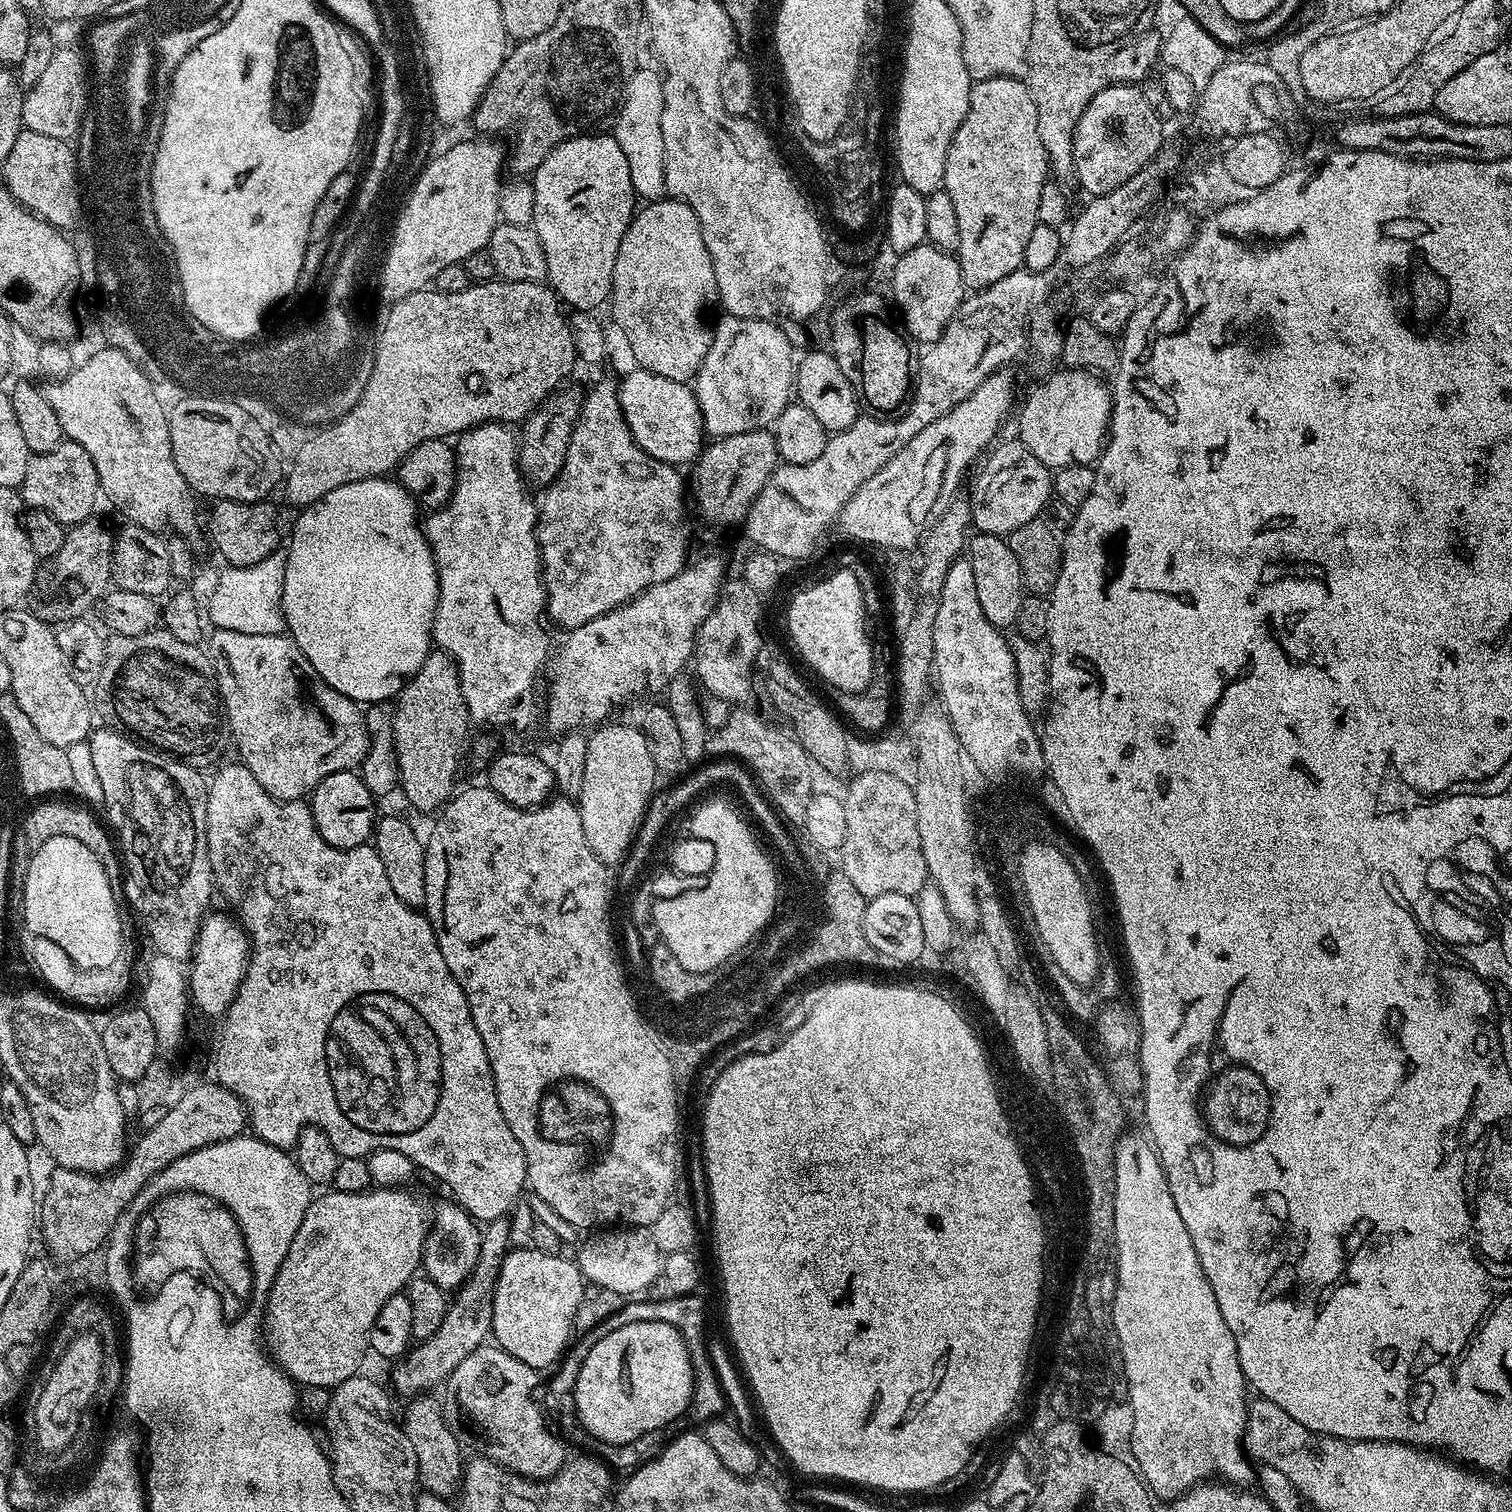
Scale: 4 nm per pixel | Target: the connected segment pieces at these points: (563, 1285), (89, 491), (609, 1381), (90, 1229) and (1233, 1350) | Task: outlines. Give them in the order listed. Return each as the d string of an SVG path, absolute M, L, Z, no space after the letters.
M535 1246L524 1247L512 1250L501 1262L500 1273L495 1273L491 1335L502 1350L526 1362L526 1366L551 1369L573 1339L572 1327L584 1300L586 1281L575 1259L567 1260L564 1254L555 1252L539 1252Z
M67 438L60 441L54 450L29 455L26 478L18 489L21 499L28 508L46 510L65 526L80 524L93 519L96 503L102 500L102 489L98 470L94 470L94 458L78 446L78 442Z
M630 1322L622 1332L616 1332L594 1345L594 1350L586 1354L578 1374L576 1416L580 1424L601 1445L634 1442L650 1430L667 1429L680 1415L689 1411L693 1401L692 1392L696 1388L696 1376L692 1372L692 1355L684 1341L684 1335L666 1322Z
M226 1086L217 1088L197 1088L189 1092L175 1111L169 1112L160 1127L151 1135L141 1140L140 1147L131 1145L130 1158L124 1167L119 1167L107 1174L89 1174L75 1172L69 1168L57 1167L53 1174L50 1188L38 1208L38 1232L44 1235L43 1247L57 1256L79 1256L89 1248L99 1244L101 1236L108 1231L121 1205L132 1197L144 1181L166 1170L178 1158L190 1154L199 1148L217 1144L219 1140L229 1140L241 1135L248 1124L248 1110Z
M1128 1134L1121 1135L1120 1140L1117 1142L1119 1147L1119 1164L1117 1165L1117 1184L1119 1184L1119 1196L1117 1197L1117 1235L1120 1239L1120 1273L1117 1297L1114 1298L1114 1308L1113 1316L1115 1321L1115 1326L1119 1328L1117 1332L1119 1341L1124 1342L1124 1352L1125 1359L1128 1363L1128 1376L1131 1377L1132 1382L1132 1399L1135 1400L1136 1407L1136 1429L1135 1429L1135 1439L1134 1448L1131 1450L1130 1456L1134 1461L1135 1467L1138 1469L1143 1481L1148 1485L1149 1492L1152 1493L1153 1497L1159 1498L1160 1496L1164 1499L1164 1502L1171 1502L1184 1492L1187 1492L1189 1488L1194 1487L1195 1484L1201 1482L1211 1481L1213 1478L1219 1477L1221 1481L1227 1482L1233 1486L1248 1486L1253 1483L1254 1480L1254 1468L1253 1465L1248 1465L1250 1463L1249 1457L1246 1455L1246 1449L1244 1447L1244 1427L1246 1426L1246 1418L1248 1417L1248 1406L1250 1403L1248 1392L1249 1389L1246 1387L1246 1381L1244 1379L1244 1371L1242 1366L1238 1362L1238 1346L1234 1342L1234 1334L1230 1334L1230 1326L1226 1326L1226 1318L1222 1318L1222 1310L1218 1306L1218 1298L1214 1298L1214 1290L1210 1290L1210 1282L1206 1278L1206 1274L1202 1270L1202 1266L1198 1262L1198 1254L1194 1250L1194 1242L1190 1242L1190 1234L1186 1230L1186 1222L1182 1222L1182 1214L1178 1214L1178 1206L1174 1206L1174 1198L1170 1194L1170 1186L1168 1185L1168 1179L1164 1173L1164 1168L1160 1164L1160 1155L1156 1153L1155 1147L1143 1135L1140 1136L1128 1136Z

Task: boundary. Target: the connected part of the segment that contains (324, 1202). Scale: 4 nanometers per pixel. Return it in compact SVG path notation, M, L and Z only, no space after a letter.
M380 1186L375 1190L363 1192L338 1192L328 1190L325 1196L312 1200L306 1214L302 1218L302 1226L298 1226L298 1234L294 1234L294 1242L290 1242L290 1250L274 1278L272 1295L268 1298L266 1313L266 1344L275 1363L287 1376L291 1376L297 1385L310 1387L324 1387L333 1389L336 1385L346 1382L346 1378L357 1375L361 1371L360 1363L364 1360L364 1352L369 1351L368 1335L370 1326L374 1326L374 1318L378 1318L378 1310L390 1302L390 1298L401 1295L408 1287L408 1281L417 1275L424 1255L424 1243L428 1237L430 1227L430 1208L423 1204L416 1196L404 1192L400 1186Z

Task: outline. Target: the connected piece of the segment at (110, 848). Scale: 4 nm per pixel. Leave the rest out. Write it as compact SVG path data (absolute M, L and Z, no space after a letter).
M45 799L43 802L37 803L35 807L23 817L22 827L18 832L23 847L25 844L28 850L35 850L45 847L49 842L71 842L73 845L90 850L90 854L94 854L94 858L98 858L98 862L102 862L102 870L106 870L106 878L110 882L110 886L117 890L123 889L122 886L124 880L126 881L126 876L122 871L122 860L118 855L117 845L114 843L109 829L105 827L103 823L100 825L99 822L96 821L94 813L87 812L86 809L79 808L76 804L67 804L64 800L67 799Z

